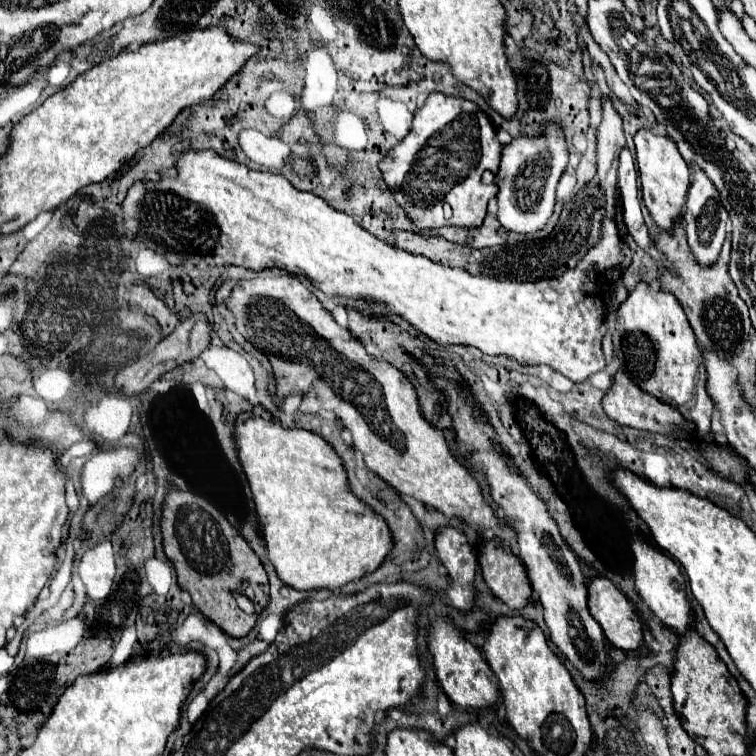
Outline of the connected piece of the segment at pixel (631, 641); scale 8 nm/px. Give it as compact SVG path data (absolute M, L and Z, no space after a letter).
M604 577L588 579L588 607L590 607L592 617L602 627L606 639L614 647L618 647L622 651L636 651L636 649L642 647L642 625L640 625L640 619L638 619L634 607L630 607L630 601L626 599L626 595L610 579L604 579Z

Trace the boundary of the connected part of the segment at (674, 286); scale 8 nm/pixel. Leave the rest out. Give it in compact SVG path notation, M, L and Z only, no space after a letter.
M676 219L674 221L674 229L670 231L660 231L654 239L656 249L664 255L666 263L674 269L666 269L664 265L658 267L658 279L660 279L660 289L662 291L670 291L672 295L678 297L680 305L686 311L686 317L696 333L696 339L702 347L706 347L708 351L714 351L720 359L728 359L732 361L734 357L738 357L744 349L744 343L748 341L748 335L752 331L752 323L750 323L750 315L748 315L748 307L746 303L740 299L736 285L730 281L728 275L728 259L730 259L730 235L724 241L724 249L718 257L716 263L712 263L710 267L702 267L694 253L688 247L686 241L686 229L684 229L684 221Z

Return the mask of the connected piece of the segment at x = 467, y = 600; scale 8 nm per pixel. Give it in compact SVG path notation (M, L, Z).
M442 527L434 539L438 559L450 573L450 587L446 591L446 601L460 611L468 611L474 599L474 571L476 553L468 543L466 535L456 527Z

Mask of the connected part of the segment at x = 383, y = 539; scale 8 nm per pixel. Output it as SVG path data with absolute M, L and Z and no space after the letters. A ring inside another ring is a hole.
M240 413L234 423L234 443L242 471L246 473L258 521L262 523L260 535L266 543L268 559L278 571L278 577L298 589L338 589L352 579L360 579L378 569L392 549L388 525L378 513L358 501L346 481L346 471L334 449L316 433L306 429L284 429L274 421L266 421L254 413Z

